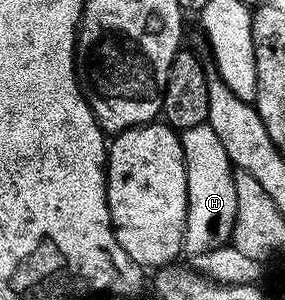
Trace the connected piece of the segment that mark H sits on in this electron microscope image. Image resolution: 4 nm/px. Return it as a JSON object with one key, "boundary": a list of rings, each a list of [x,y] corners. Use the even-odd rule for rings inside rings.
{"boundary":[[[205,124],[184,129],[181,140],[183,162],[187,168],[187,229],[183,233],[183,244],[188,254],[196,255],[230,242],[233,223],[237,219],[236,170],[213,127]]]}

